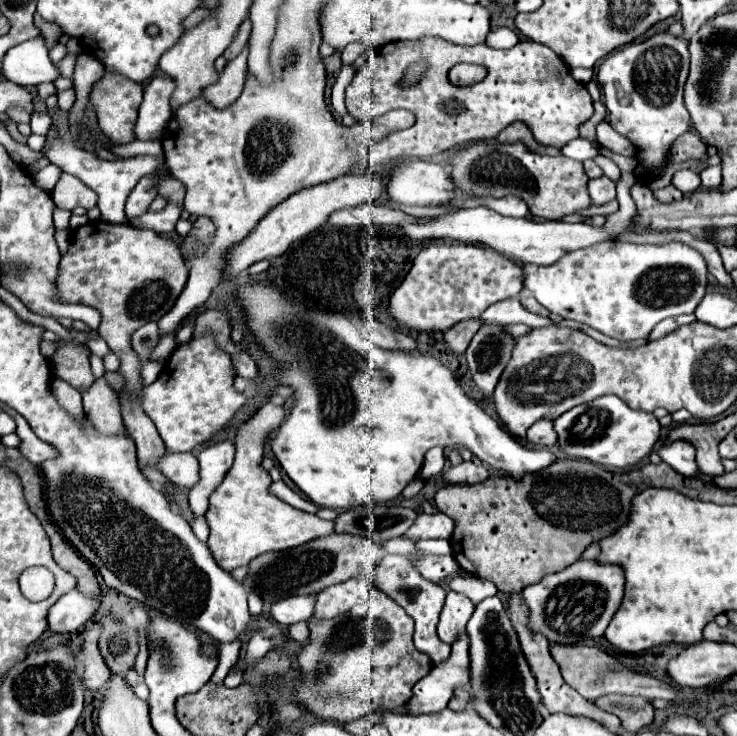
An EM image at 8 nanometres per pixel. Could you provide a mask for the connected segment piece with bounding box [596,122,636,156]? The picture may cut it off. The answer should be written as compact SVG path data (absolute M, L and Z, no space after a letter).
M600 122L596 126L596 140L604 148L608 148L608 150L612 150L616 154L622 154L622 156L634 156L636 154L634 144L630 140L626 140L624 136L620 136L618 132L614 132L608 122Z

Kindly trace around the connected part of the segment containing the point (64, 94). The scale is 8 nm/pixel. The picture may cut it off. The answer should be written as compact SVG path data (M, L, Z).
M74 88L58 92L58 104L60 104L60 108L62 108L62 110L70 110L70 108L74 106L74 100L76 100L76 94L74 94Z

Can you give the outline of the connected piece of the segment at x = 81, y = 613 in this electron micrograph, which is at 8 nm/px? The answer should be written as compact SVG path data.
M72 590L64 594L48 612L48 630L54 634L70 634L78 632L90 616L98 610L98 600L88 598L80 590Z

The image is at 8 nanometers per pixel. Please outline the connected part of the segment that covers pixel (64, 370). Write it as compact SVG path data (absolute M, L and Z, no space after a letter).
M58 340L56 344L56 354L50 360L54 376L66 380L78 392L84 392L84 388L88 388L88 384L96 380L90 370L90 350L84 344L76 342Z

